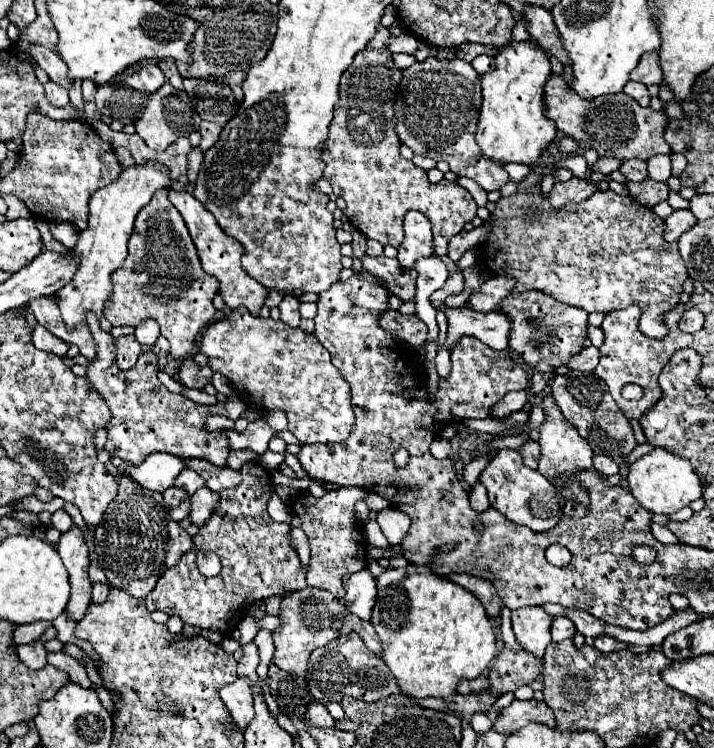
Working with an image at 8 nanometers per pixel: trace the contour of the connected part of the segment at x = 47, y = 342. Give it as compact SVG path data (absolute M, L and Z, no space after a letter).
M39 324L35 326L33 330L33 346L37 350L45 350L45 352L51 352L51 354L57 354L61 358L65 358L67 350L69 350L69 344L59 340L57 336L53 336L51 332L47 332L45 328L41 328Z

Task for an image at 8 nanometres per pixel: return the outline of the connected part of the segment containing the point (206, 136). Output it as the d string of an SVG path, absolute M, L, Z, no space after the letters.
M203 122L203 124L199 126L199 132L201 132L201 136L203 136L203 140L201 140L201 144L199 144L199 150L201 150L201 152L207 152L207 150L219 140L221 130L223 130L223 126L219 126L219 124L215 124L215 122Z

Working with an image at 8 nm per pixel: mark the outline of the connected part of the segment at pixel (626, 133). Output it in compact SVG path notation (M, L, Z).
M551 76L545 86L545 102L551 120L555 126L575 142L597 150L603 158L651 158L653 154L671 154L669 144L665 142L663 134L667 130L669 118L665 112L651 110L649 106L639 106L637 100L629 98L627 94L611 94L611 96L597 96L593 100L581 98L573 92L561 76Z

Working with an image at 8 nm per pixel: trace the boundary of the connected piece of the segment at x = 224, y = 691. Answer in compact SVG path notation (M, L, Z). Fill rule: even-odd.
M237 678L233 684L223 686L219 690L219 694L221 694L221 700L223 700L227 712L231 714L235 726L241 732L245 732L249 722L255 716L255 712L253 712L253 696L251 696L249 684L245 684L245 680Z

